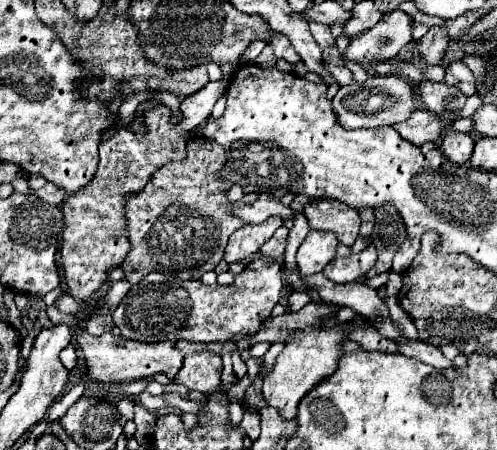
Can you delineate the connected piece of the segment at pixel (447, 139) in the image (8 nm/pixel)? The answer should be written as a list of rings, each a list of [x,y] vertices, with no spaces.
[[[450,130],[442,138],[442,152],[456,166],[466,164],[470,160],[470,156],[472,156],[472,150],[474,150],[474,140],[470,138],[470,134]]]

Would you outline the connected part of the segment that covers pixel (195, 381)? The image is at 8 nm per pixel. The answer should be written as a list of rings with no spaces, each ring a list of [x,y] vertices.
[[[210,352],[200,354],[186,354],[182,370],[176,374],[176,382],[204,392],[212,394],[220,388],[220,374],[222,374],[222,358]]]

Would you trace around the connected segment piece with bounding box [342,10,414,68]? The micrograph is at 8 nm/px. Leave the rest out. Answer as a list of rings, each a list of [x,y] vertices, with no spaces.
[[[402,10],[384,14],[376,26],[358,38],[352,38],[342,56],[354,60],[364,68],[392,60],[408,42],[412,42],[412,22],[414,18]]]

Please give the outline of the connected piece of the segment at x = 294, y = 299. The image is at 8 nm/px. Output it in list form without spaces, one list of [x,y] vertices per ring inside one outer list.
[[[292,292],[290,298],[288,298],[288,308],[290,308],[292,312],[296,312],[296,310],[300,310],[302,306],[306,306],[308,302],[310,302],[310,298],[308,298],[306,292]]]

